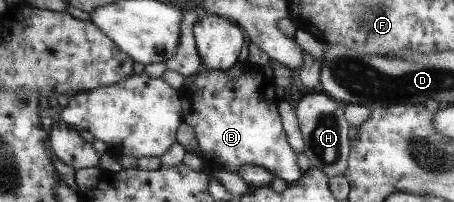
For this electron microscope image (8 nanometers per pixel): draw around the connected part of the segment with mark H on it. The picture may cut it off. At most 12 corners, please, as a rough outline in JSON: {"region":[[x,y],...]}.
{"region":[[319,90],[295,112],[311,167],[346,175],[343,104]]}

